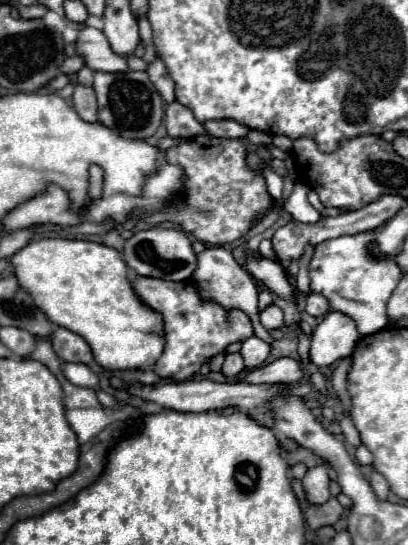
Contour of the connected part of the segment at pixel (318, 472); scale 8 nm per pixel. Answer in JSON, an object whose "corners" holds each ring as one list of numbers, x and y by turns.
{"corners":[[318,465,308,469,306,477,302,479,304,491,306,491,306,499,312,505,320,505,326,503,330,499,330,477,328,477,328,465]]}

